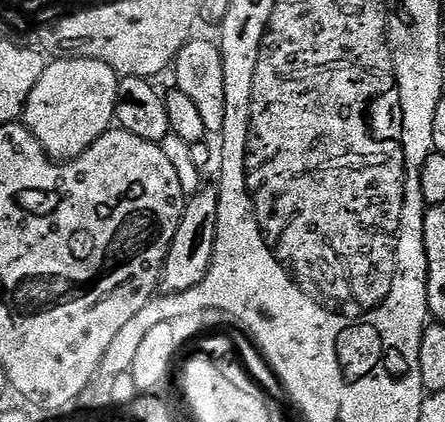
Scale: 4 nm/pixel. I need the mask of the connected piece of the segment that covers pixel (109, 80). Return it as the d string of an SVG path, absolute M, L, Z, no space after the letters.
M63 57L44 68L41 79L37 79L37 87L29 95L27 105L23 109L22 124L39 140L43 150L51 156L52 161L65 162L77 159L101 135L112 128L115 121L115 104L117 103L117 87L120 76L100 61L85 59L84 57Z

